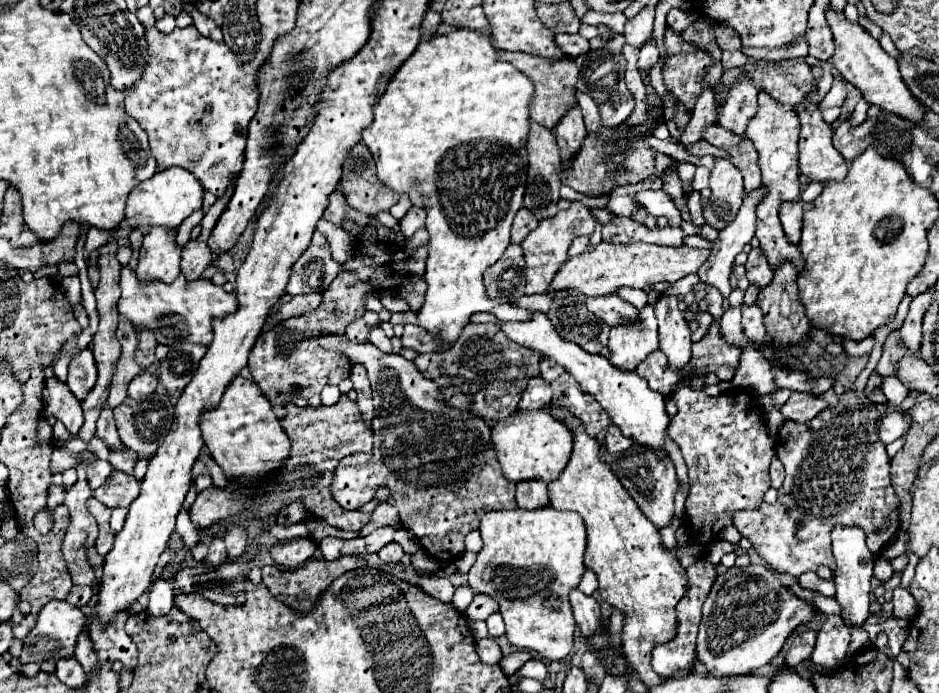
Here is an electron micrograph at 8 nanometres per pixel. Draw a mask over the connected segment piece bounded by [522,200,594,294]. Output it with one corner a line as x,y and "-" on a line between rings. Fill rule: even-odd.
580,200
570,202
568,210
560,210
556,216
540,220
538,228
534,228
522,242
526,258
526,294
548,292
548,282
552,280
552,274
556,274
556,270
566,262
566,252
572,240
582,234
592,234
592,230
594,230
592,212

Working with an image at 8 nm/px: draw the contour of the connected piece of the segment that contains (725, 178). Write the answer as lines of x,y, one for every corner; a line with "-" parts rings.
716,158
716,164
710,174
710,202
704,208
706,224
720,230
728,226
728,222
736,216
736,210
740,208
744,186
742,186
742,174
740,170
730,164
724,158

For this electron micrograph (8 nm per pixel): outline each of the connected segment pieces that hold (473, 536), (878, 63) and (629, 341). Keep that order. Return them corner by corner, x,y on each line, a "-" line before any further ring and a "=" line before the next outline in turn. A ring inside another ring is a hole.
474,530
466,535
464,539
465,550
478,553
483,547
483,541
481,539
478,530
=
828,8
826,20
832,28
834,42
836,42
836,50
834,50
832,60
834,60
834,66
838,68
838,72
842,74
842,78
846,78
856,88
860,88
860,92
864,94
868,104
876,104
882,110
888,110
888,112
904,116
912,122
918,122
922,118
922,106
918,104
918,100
912,96
912,92
904,84
900,70
898,70
898,62
894,58
890,58
880,48
878,40
874,40
862,26
852,26
844,18
842,12
834,12
=
652,304
638,310
638,318
632,324
618,324
610,328
608,348
612,352
610,362
634,370
636,362
644,360
646,354
658,348
658,326

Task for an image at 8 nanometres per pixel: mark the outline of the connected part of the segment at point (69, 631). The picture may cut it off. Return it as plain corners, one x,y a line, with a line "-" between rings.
50,600
46,606
42,606
40,614
36,616
36,626
28,632
22,644
22,654
20,662
44,662
44,660
58,660
58,658
68,658
74,656
74,644
78,632
86,626
86,616
80,612
80,608
70,606
64,600

